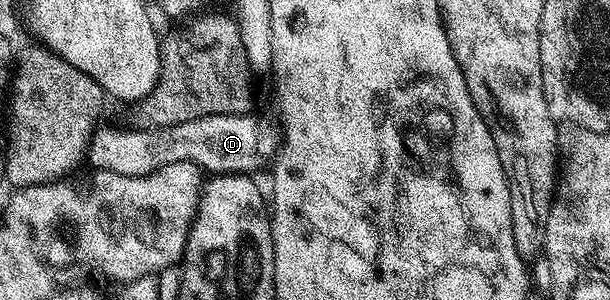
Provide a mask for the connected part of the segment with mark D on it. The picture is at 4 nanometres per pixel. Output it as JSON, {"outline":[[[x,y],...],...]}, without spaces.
{"outline":[[[250,114],[245,115],[210,115],[209,117],[201,117],[193,121],[185,121],[177,125],[169,125],[168,127],[152,127],[150,129],[130,129],[131,131],[117,131],[113,127],[100,126],[95,134],[91,136],[91,146],[89,148],[89,163],[91,159],[91,167],[100,171],[112,171],[113,173],[121,173],[122,175],[152,175],[155,171],[161,170],[165,165],[173,165],[177,161],[189,161],[196,163],[198,167],[202,167],[204,172],[214,173],[215,175],[247,175],[259,163],[259,127],[251,120]]]}

